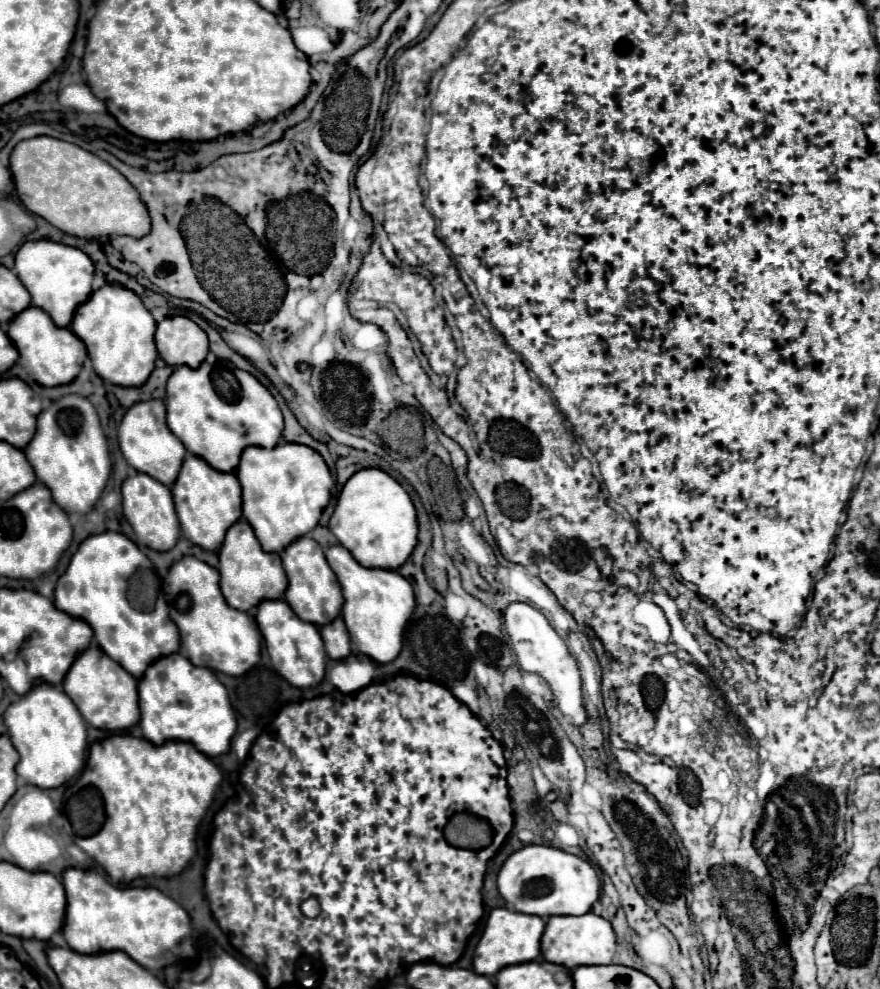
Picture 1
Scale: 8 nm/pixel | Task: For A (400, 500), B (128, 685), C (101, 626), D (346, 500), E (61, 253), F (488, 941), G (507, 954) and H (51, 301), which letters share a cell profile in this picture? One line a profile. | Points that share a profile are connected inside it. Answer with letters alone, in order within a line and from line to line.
A D
B
C
E H
F G

